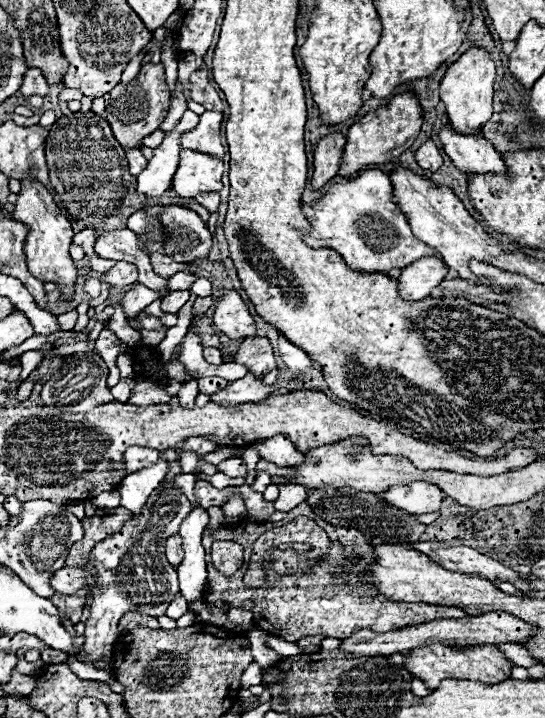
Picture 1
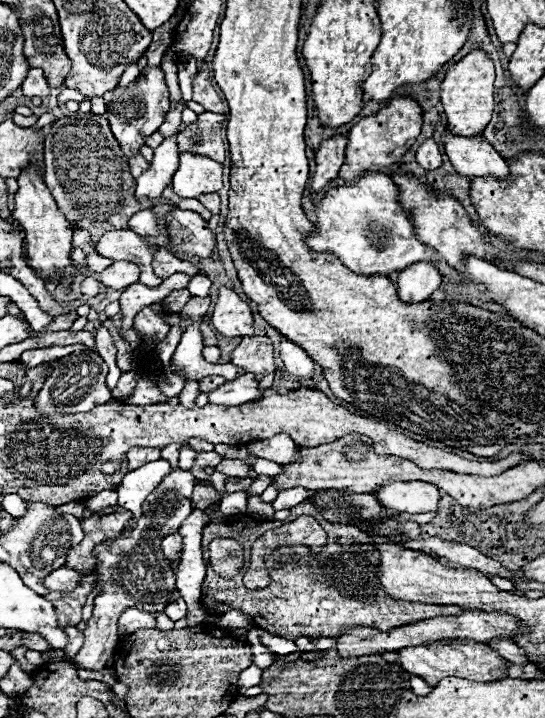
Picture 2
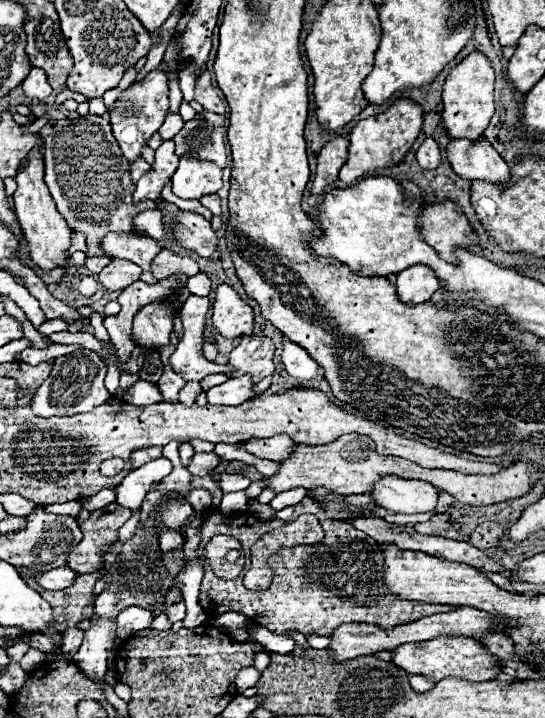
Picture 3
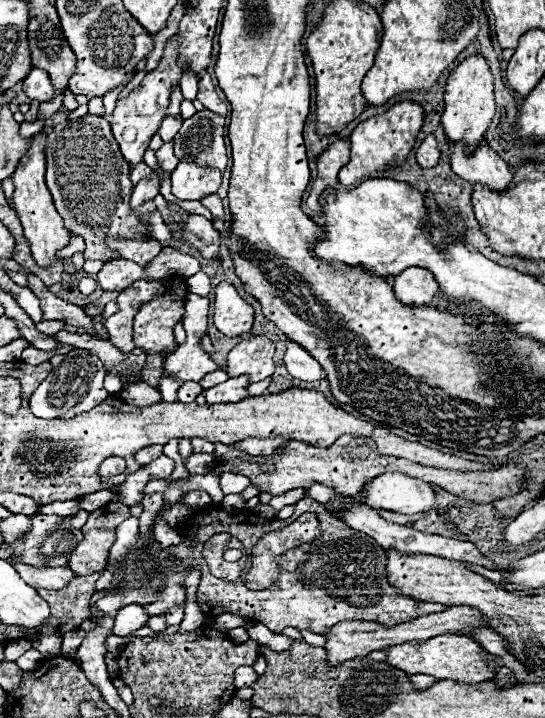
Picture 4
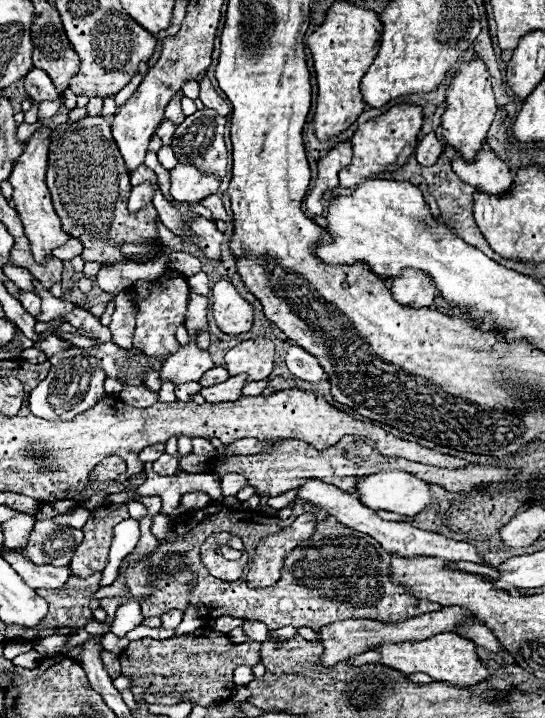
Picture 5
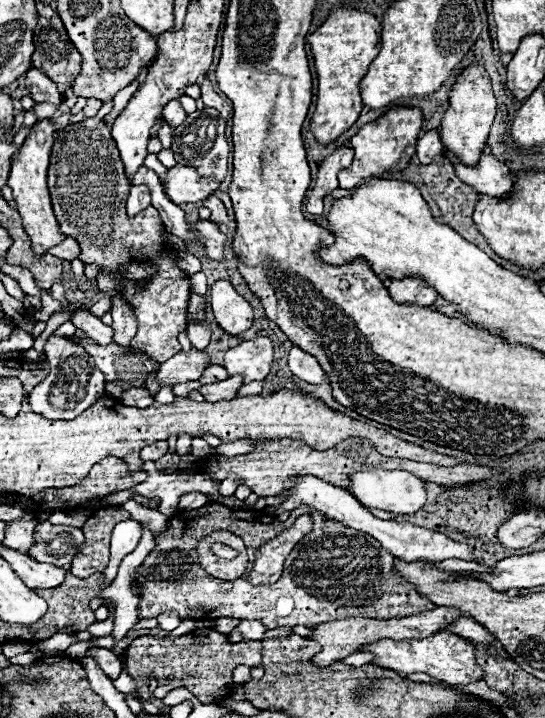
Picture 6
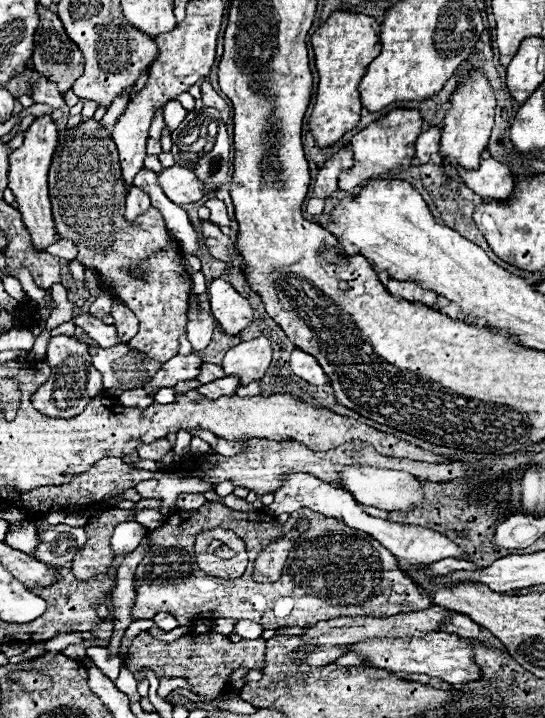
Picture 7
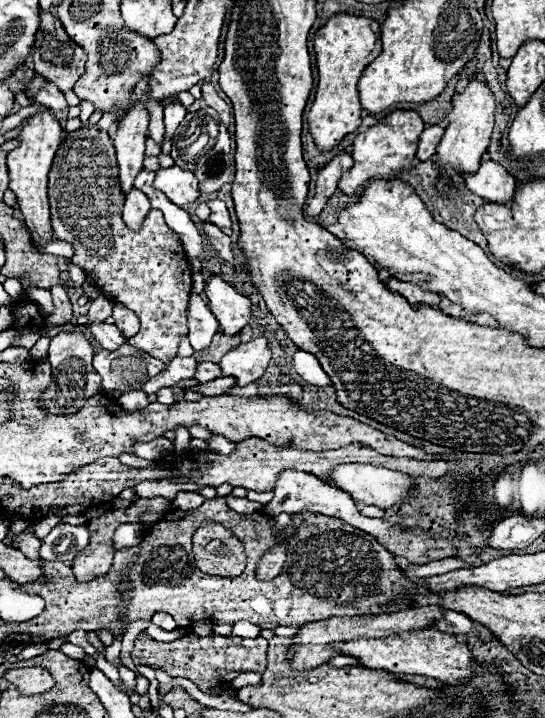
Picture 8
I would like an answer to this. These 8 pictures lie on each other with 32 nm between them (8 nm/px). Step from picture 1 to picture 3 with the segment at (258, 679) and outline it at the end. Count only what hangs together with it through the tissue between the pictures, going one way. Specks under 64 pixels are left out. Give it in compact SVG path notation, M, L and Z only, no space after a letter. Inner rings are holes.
M254 667L242 668L236 675L235 685L237 689L247 689L254 687L259 681L261 673Z

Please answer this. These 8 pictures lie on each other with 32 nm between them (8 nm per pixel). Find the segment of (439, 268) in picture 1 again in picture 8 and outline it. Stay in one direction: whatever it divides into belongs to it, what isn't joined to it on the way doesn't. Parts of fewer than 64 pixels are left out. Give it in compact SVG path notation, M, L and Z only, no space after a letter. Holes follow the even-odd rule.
M396 278L388 280L388 288L400 296L404 296L410 304L426 304L426 306L434 306L440 302L440 294L436 292L428 292L422 290L420 286L412 284L412 282L400 282Z

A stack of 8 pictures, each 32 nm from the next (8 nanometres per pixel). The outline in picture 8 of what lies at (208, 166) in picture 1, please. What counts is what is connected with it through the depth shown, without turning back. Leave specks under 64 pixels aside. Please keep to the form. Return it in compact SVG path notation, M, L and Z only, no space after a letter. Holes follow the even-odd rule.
M180 166L158 170L156 180L154 180L154 186L160 192L164 192L170 202L174 202L178 206L196 202L200 198L198 184L200 182L196 180L196 176L192 172L180 168Z

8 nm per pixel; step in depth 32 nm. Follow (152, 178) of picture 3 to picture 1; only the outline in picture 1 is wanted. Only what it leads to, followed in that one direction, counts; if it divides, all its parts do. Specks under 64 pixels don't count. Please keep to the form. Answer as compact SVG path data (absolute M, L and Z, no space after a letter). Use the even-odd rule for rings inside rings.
M186 110L182 120L176 124L172 132L164 136L164 142L154 148L154 156L150 158L144 172L138 176L138 192L146 196L162 196L176 172L176 164L180 160L180 136L182 132L190 132L200 122L200 116L192 110Z

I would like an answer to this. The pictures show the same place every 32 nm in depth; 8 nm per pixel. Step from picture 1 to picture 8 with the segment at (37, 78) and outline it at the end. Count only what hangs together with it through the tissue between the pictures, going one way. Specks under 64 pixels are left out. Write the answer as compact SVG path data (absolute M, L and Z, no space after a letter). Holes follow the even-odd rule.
M44 82L44 86L40 88L40 92L34 96L34 100L38 104L44 104L44 106L52 108L52 110L62 110L62 108L68 106L66 100L64 100L64 94L52 82Z

